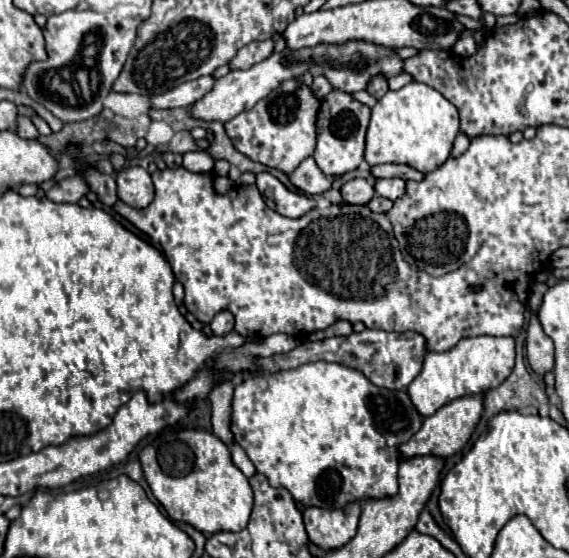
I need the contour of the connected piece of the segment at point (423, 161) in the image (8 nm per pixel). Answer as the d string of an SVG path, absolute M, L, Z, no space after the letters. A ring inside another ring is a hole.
M410 82L396 92L386 92L372 108L372 118L366 136L368 164L408 164L424 174L440 168L450 152L454 138L460 134L458 110L440 92L422 84Z

